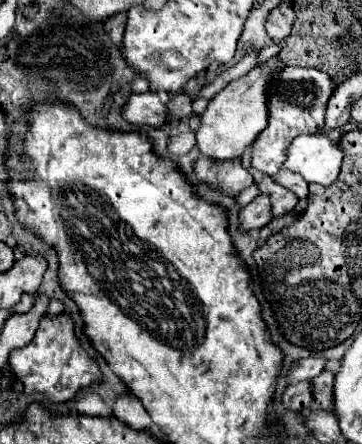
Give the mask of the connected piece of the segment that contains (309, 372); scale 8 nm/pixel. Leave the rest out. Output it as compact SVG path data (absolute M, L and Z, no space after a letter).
M303 358L291 368L287 382L295 384L295 382L301 382L301 380L311 380L325 370L325 364L327 364L327 360L323 360L323 358Z

